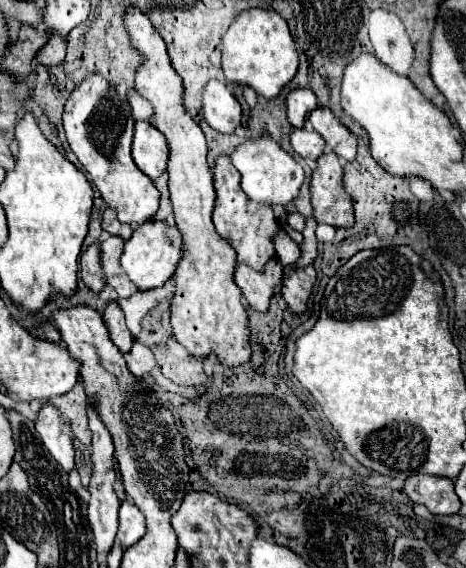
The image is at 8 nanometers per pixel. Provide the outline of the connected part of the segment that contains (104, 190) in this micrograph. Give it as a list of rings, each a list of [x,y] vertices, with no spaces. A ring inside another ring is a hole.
[[[99,73],[85,77],[69,95],[63,109],[63,127],[71,151],[99,189],[103,201],[117,211],[117,217],[131,227],[139,227],[159,209],[159,191],[153,181],[139,171],[131,157],[133,113],[127,97],[121,97],[115,87]]]

